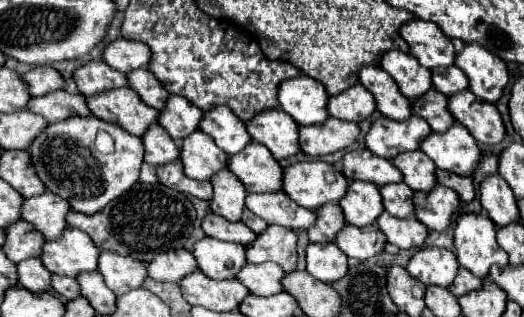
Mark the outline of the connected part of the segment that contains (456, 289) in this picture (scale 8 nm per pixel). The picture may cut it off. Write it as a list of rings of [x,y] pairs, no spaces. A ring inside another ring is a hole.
[[[459,269],[457,273],[457,279],[453,281],[453,285],[449,287],[449,291],[453,291],[457,297],[461,295],[467,295],[471,291],[477,291],[483,287],[483,279],[479,277],[473,277],[473,273],[469,273],[467,269]]]

